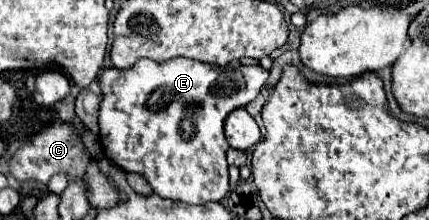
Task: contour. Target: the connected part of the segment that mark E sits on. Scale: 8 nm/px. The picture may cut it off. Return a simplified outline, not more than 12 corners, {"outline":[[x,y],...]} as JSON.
{"outline":[[263,66],[101,78],[105,156],[185,204],[229,192],[223,120]]}

